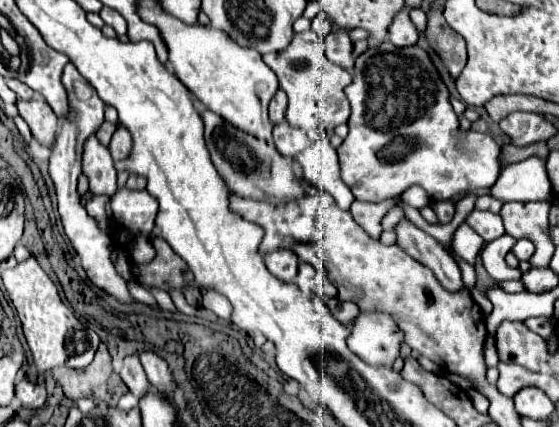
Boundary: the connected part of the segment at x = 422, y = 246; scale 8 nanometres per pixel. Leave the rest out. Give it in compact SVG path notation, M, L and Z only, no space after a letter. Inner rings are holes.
M408 219L400 221L400 225L396 227L396 235L398 235L398 247L402 247L422 265L430 267L436 279L442 283L442 287L446 287L448 291L462 291L464 283L460 267L440 241L420 231Z

